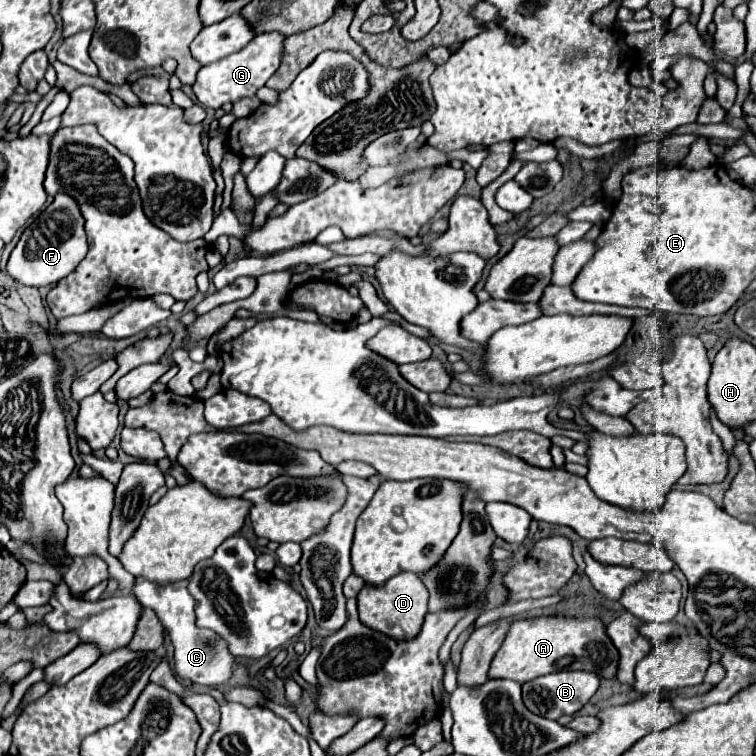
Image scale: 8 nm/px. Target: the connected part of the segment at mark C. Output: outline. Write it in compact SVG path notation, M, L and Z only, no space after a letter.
M136 578L134 594L138 602L144 608L152 608L168 632L172 646L174 646L174 672L182 680L190 680L192 684L202 684L202 686L220 686L226 684L232 678L232 668L234 668L234 654L228 650L228 642L220 638L214 630L208 628L198 628L196 626L196 600L188 592L186 582L176 582L174 586L154 586L152 582L142 582Z

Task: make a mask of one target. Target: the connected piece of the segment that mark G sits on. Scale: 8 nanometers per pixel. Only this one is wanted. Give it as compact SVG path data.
M278 32L270 34L258 34L250 44L246 44L240 52L230 54L228 58L222 58L222 62L214 62L210 66L200 68L196 74L196 82L192 86L196 98L206 108L222 108L228 102L238 102L242 98L252 98L256 92L268 82L268 78L276 72L280 58L282 58L282 40L284 36Z

